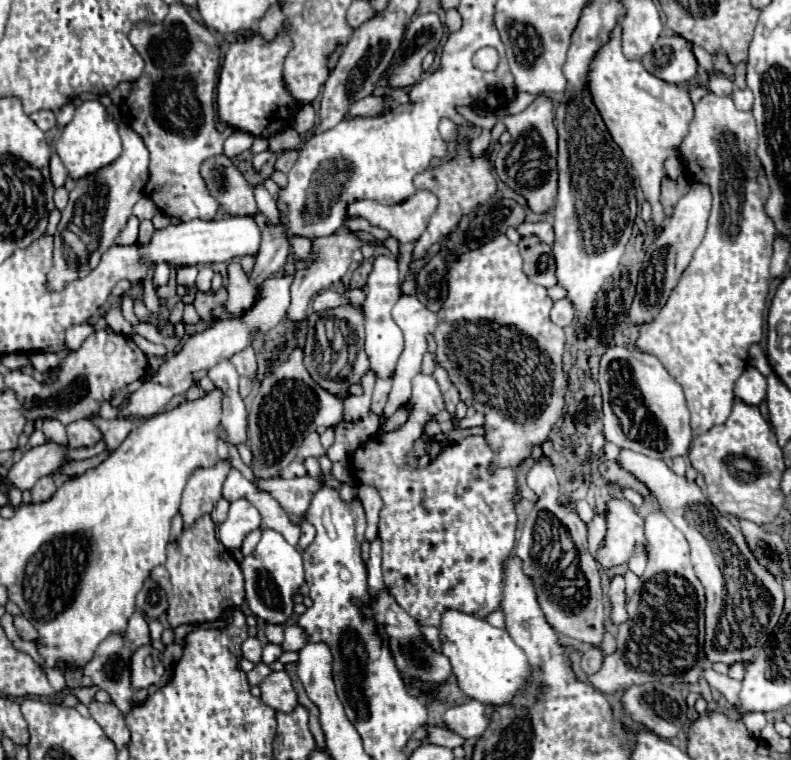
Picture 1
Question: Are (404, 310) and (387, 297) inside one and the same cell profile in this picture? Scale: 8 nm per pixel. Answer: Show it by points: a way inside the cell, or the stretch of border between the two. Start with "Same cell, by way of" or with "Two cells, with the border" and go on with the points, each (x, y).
Two cells, with the border (393, 377), (397, 361), (404, 349), (404, 339), (403, 332), (394, 322), (391, 313), (396, 302), (403, 295)

